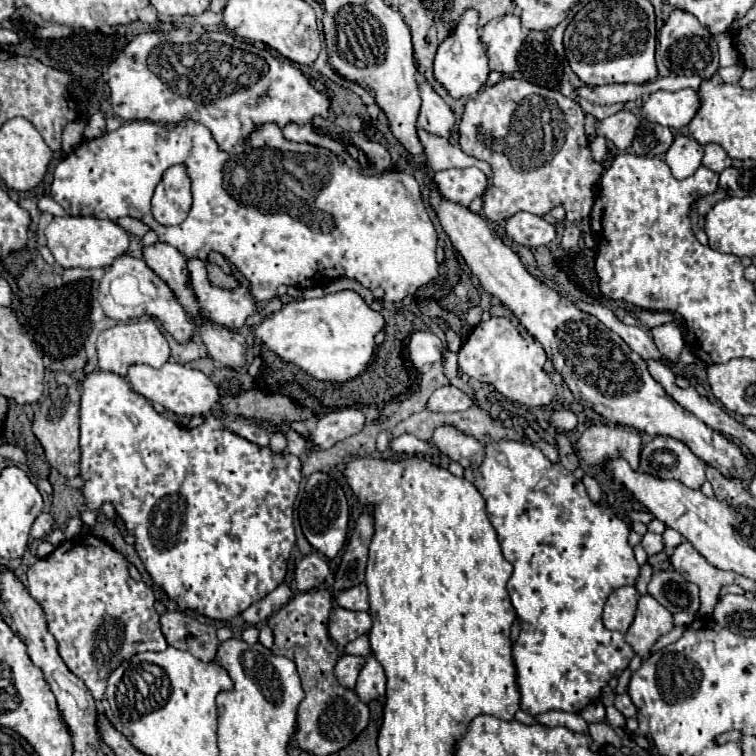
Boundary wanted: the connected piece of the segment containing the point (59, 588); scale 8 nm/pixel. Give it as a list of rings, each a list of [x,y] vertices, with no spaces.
[[[93,533],[65,539],[51,555],[29,567],[27,579],[27,589],[43,607],[47,627],[59,643],[59,655],[95,699],[103,699],[107,677],[125,659],[141,651],[167,649],[151,587],[135,583],[129,577],[129,561]]]

